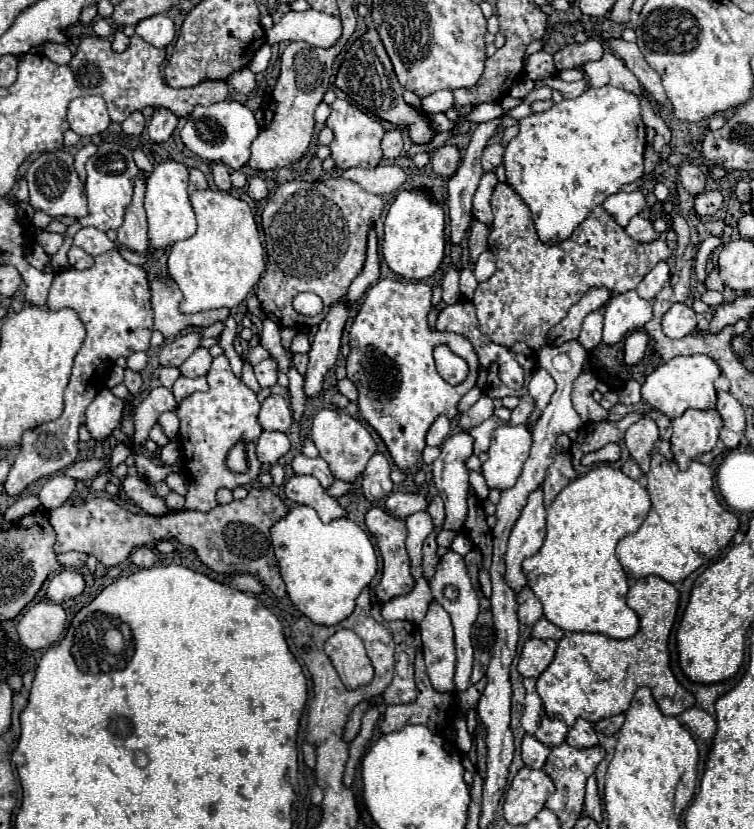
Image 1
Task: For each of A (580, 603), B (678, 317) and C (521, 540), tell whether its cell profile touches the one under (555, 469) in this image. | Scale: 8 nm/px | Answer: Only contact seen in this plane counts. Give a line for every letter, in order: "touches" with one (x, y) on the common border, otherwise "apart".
A: touches (561, 489)
B: apart
C: touches (543, 498)

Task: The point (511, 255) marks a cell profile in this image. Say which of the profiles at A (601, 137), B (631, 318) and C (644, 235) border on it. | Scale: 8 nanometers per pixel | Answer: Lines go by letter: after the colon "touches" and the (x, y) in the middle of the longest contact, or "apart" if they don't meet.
A: touches (533, 221)
B: touches (624, 292)
C: touches (636, 239)

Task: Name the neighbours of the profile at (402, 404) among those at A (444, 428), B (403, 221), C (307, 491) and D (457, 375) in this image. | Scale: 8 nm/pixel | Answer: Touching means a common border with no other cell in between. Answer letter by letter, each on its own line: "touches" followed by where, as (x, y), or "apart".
A: touches (432, 423)
B: touches (410, 281)
C: apart
D: touches (456, 355)

